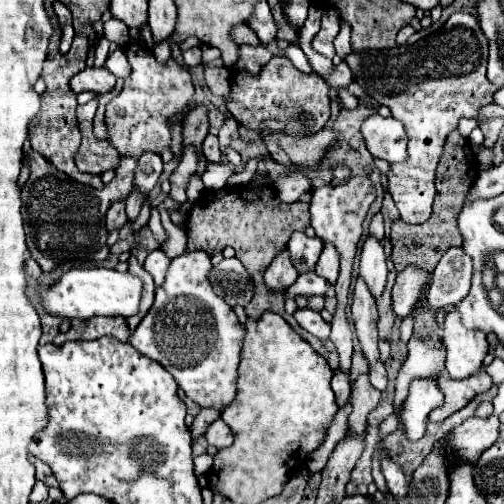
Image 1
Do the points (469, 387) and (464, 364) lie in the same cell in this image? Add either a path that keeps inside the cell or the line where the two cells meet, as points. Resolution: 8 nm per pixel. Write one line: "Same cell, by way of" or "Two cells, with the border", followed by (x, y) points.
Two cells, with the border (446, 376), (454, 380), (463, 380), (468, 376), (472, 376), (472, 374), (475, 374), (483, 367)

